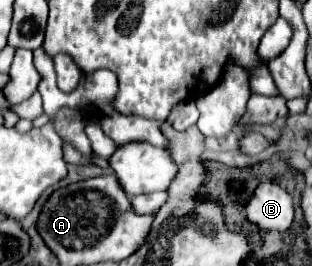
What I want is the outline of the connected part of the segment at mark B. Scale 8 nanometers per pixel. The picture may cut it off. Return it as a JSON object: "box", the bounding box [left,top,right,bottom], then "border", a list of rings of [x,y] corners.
{"box":[246,186,294,232],"border":[[[258,186],[246,204],[246,216],[260,230],[284,232],[294,220],[292,198],[280,186]]]}

